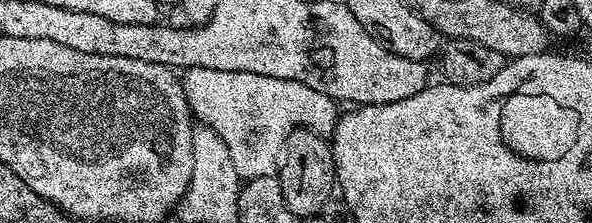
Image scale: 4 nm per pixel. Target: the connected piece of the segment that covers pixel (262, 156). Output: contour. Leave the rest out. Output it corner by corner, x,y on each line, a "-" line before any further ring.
189,69
181,80
192,114
225,143
240,179
272,176
294,129
308,129
319,137
330,138
341,116
340,106
333,98
305,87
305,83
216,69

